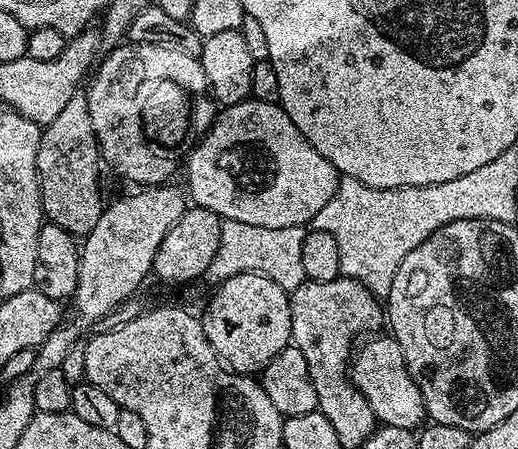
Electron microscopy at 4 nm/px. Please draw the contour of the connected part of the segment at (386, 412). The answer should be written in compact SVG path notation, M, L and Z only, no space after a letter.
M391 334L373 335L355 349L350 361L350 379L362 398L370 402L370 410L374 410L381 425L416 430L425 423L428 411L422 402L422 390L418 390L410 374L402 346L398 346Z

